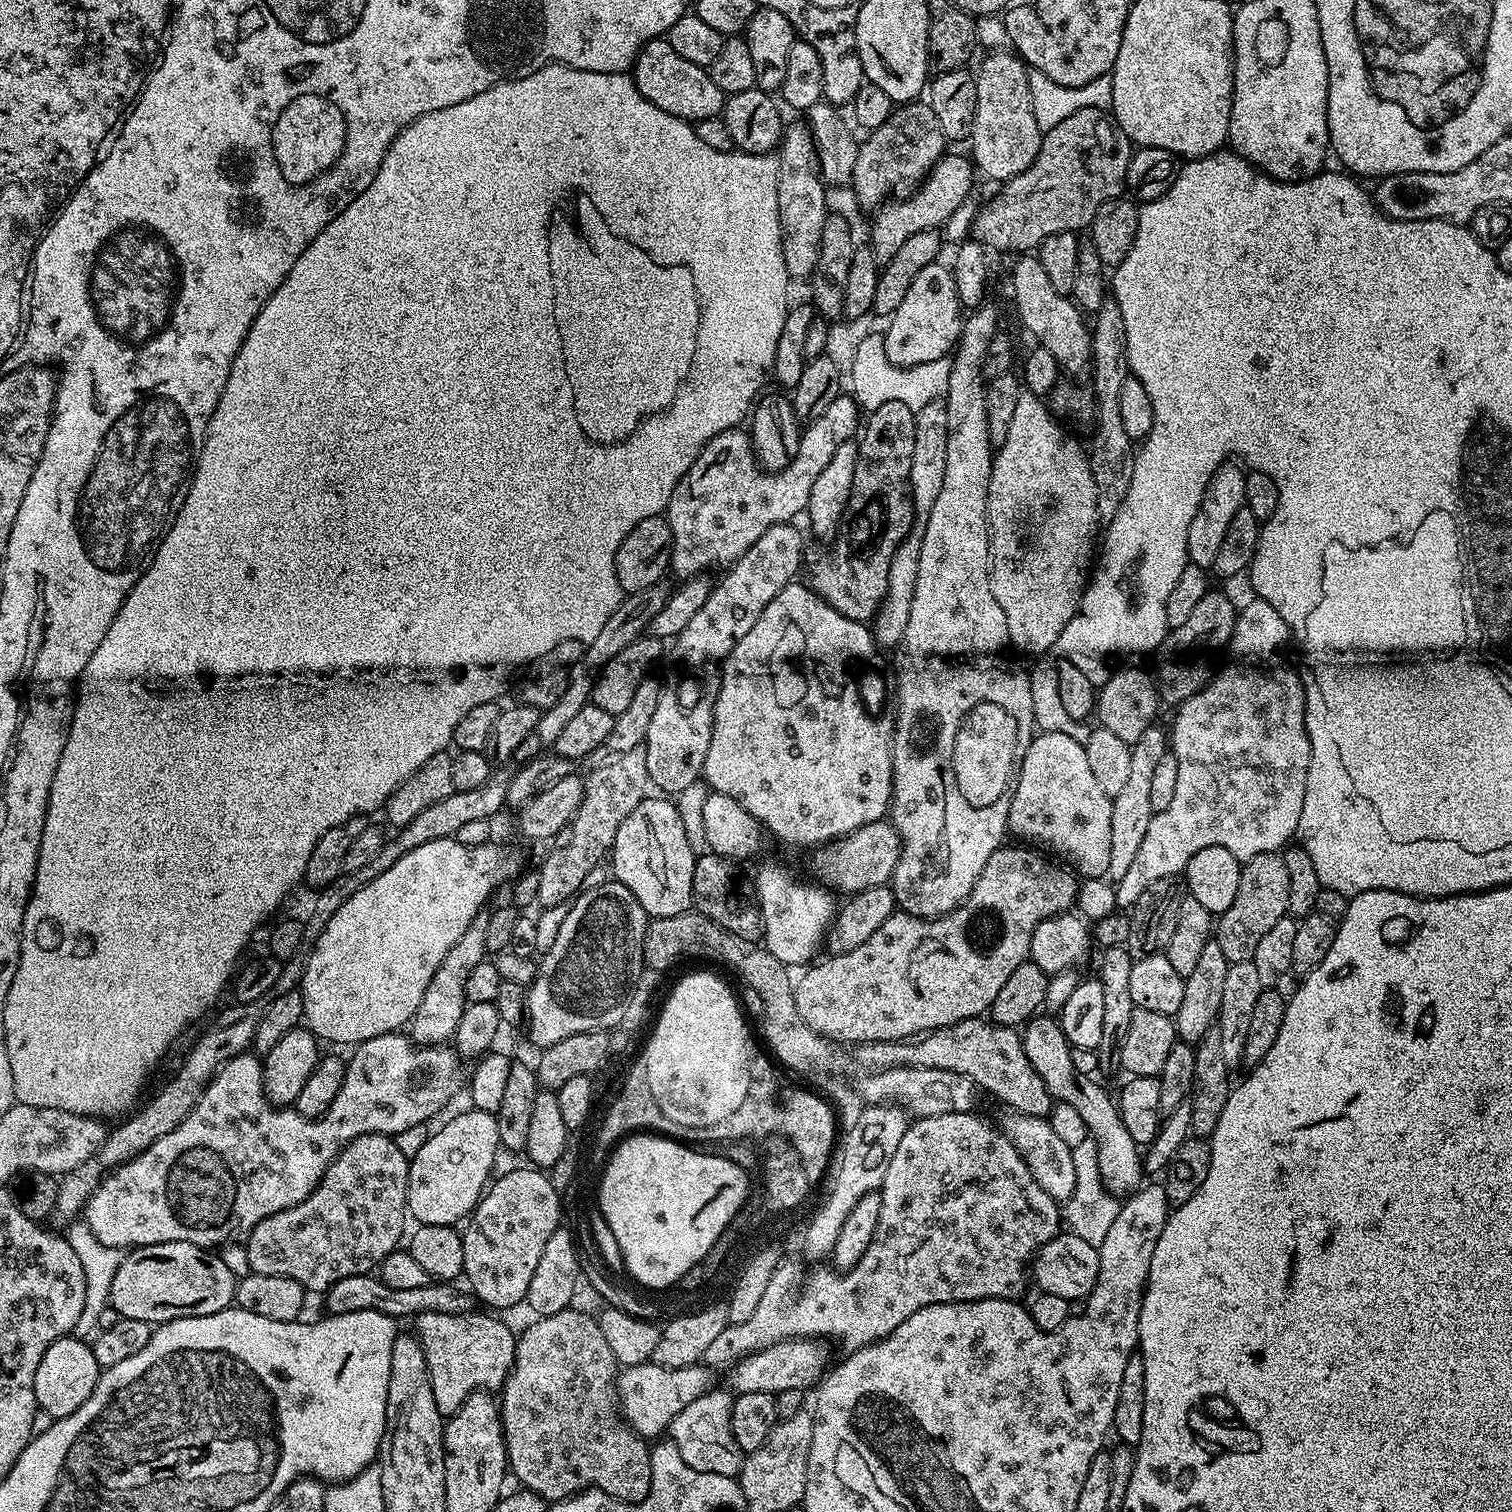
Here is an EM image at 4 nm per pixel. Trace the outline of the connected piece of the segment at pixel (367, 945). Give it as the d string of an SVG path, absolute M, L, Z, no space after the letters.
M455 838L435 840L426 842L426 846L418 846L418 850L410 850L410 854L398 858L398 862L394 862L394 866L390 866L390 870L378 874L378 878L364 884L362 890L358 890L353 896L346 898L346 902L342 902L342 906L338 906L338 910L334 910L334 918L330 918L330 922L326 922L322 934L315 937L313 944L316 945L313 946L312 953L308 956L308 964L306 960L302 968L304 1020L307 1027L321 1041L329 1040L332 1044L348 1044L347 1046L355 1046L361 1044L363 1040L403 1029L403 1024L405 1027L418 1010L418 1006L422 1002L422 994L426 994L426 986L430 986L430 978L434 978L434 970L438 970L438 966L442 966L442 958L446 958L450 946L454 946L454 942L458 942L458 938L462 938L466 926L470 926L472 919L485 907L484 903L487 902L488 895L503 880L505 882L515 880L521 871L522 865L520 865L519 858L510 849L499 848L496 842L489 842L482 846L462 846L462 842L458 842Z

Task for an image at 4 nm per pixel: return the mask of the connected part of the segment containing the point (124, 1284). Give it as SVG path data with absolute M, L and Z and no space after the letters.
M158 1242L133 1248L125 1255L124 1261L114 1274L108 1298L110 1308L117 1317L144 1320L150 1325L159 1326L178 1318L218 1314L224 1308L233 1307L237 1279L237 1276L230 1274L230 1266L226 1266L226 1262L222 1262L222 1258L215 1251L199 1248L190 1242Z

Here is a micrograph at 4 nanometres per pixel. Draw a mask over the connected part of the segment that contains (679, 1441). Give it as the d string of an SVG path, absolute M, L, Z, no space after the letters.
M728 1390L703 1392L682 1414L672 1419L667 1435L674 1446L678 1446L678 1454L682 1454L682 1462L686 1466L694 1466L694 1470L702 1470L706 1474L722 1474L739 1477L740 1467L744 1465L745 1453L740 1451L738 1442L734 1442L734 1430L730 1430L730 1410L734 1399Z

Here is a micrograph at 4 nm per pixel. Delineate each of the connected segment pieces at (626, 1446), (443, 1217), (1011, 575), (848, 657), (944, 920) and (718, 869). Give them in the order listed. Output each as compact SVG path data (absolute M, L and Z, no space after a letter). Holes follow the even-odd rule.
M576 1306L563 1308L558 1314L541 1316L533 1319L533 1324L516 1337L516 1353L510 1374L504 1380L504 1387L498 1396L500 1410L500 1422L504 1425L504 1449L508 1455L508 1467L511 1475L516 1475L521 1480L523 1487L529 1492L538 1494L546 1502L564 1500L567 1496L574 1496L577 1492L583 1492L589 1488L602 1490L608 1496L616 1500L622 1500L625 1504L637 1504L638 1501L648 1497L648 1491L652 1488L652 1467L650 1466L650 1444L645 1437L639 1436L633 1428L618 1415L618 1401L616 1398L615 1382L618 1375L618 1365L614 1354L610 1354L610 1346L600 1329L599 1319L588 1312L579 1312Z
M467 1111L446 1121L416 1153L411 1153L408 1211L413 1221L459 1225L476 1207L490 1183L496 1152L501 1151L498 1122L491 1112Z
M1021 391L1014 405L1014 418L1010 421L1006 442L995 449L992 457L988 487L988 581L998 606L1002 606L1009 645L1031 658L1051 653L1062 630L1066 630L1070 618L1080 609L1080 599L1094 560L1092 531L1098 525L1094 474L1090 474L1087 451L1074 437L1064 433L1063 426L1055 418L1041 397Z
M793 582L784 587L773 600L766 606L766 610L762 610L762 614L758 618L758 622L754 622L754 626L746 633L746 638L742 638L738 642L738 646L734 646L734 650L728 655L727 660L722 665L722 675L720 678L720 693L716 699L714 706L714 718L712 719L712 733L710 734L710 750L706 750L706 762L704 763L704 770L702 773L703 779L706 781L709 789L714 792L721 792L730 798L734 798L741 804L760 823L761 828L769 837L777 836L784 844L793 844L796 848L808 848L807 850L815 849L821 844L826 844L834 840L840 839L841 836L849 836L854 830L858 830L867 824L873 824L879 820L885 819L889 815L890 805L892 802L892 735L896 729L896 713L894 711L894 684L891 679L884 680L884 660L880 656L876 656L878 652L878 645L872 629L868 626L862 626L861 621L850 620L845 616L838 614L836 610L829 607L821 597L813 591L811 587L808 588L801 582ZM780 620L792 620L792 633L789 634L786 629L780 628Z
M998 847L994 850L994 854L990 854L990 862L986 862L986 866L982 866L982 874L978 874L978 882L974 882L970 894L958 907L950 910L944 916L925 918L897 910L892 913L890 918L886 918L886 922L882 922L882 926L878 926L878 930L874 930L874 934L870 934L870 938L866 938L866 942L862 942L862 946L854 946L854 950L846 950L846 954L829 955L828 960L822 961L821 964L813 963L811 966L805 967L801 971L805 972L795 981L794 991L798 1014L804 1019L806 1026L810 1026L810 1030L814 1030L819 1036L826 1037L827 1040L839 1042L844 1046L855 1046L890 1042L891 1040L911 1040L924 1035L925 1032L932 1032L936 1028L945 1028L963 1020L983 1017L991 1009L994 998L998 998L998 990L1002 990L1002 986L1006 986L1006 978L1010 978L1010 974L1014 974L1014 970L1018 970L1018 966L1029 959L1028 951L1030 950L1030 938L1034 934L1034 926L1038 926L1038 922L1042 922L1046 918L1059 916L1061 912L1069 911L1076 903L1078 880L1067 867L1053 862L1047 855L1041 854L1031 847L1008 847Z
M714 851L697 855L694 866L694 882L692 883L692 902L695 911L709 916L715 924L720 924L730 934L738 934L738 938L746 938L753 942L762 936L759 903L744 889L740 881L740 872L735 863L726 856ZM749 896L749 897L748 897Z

